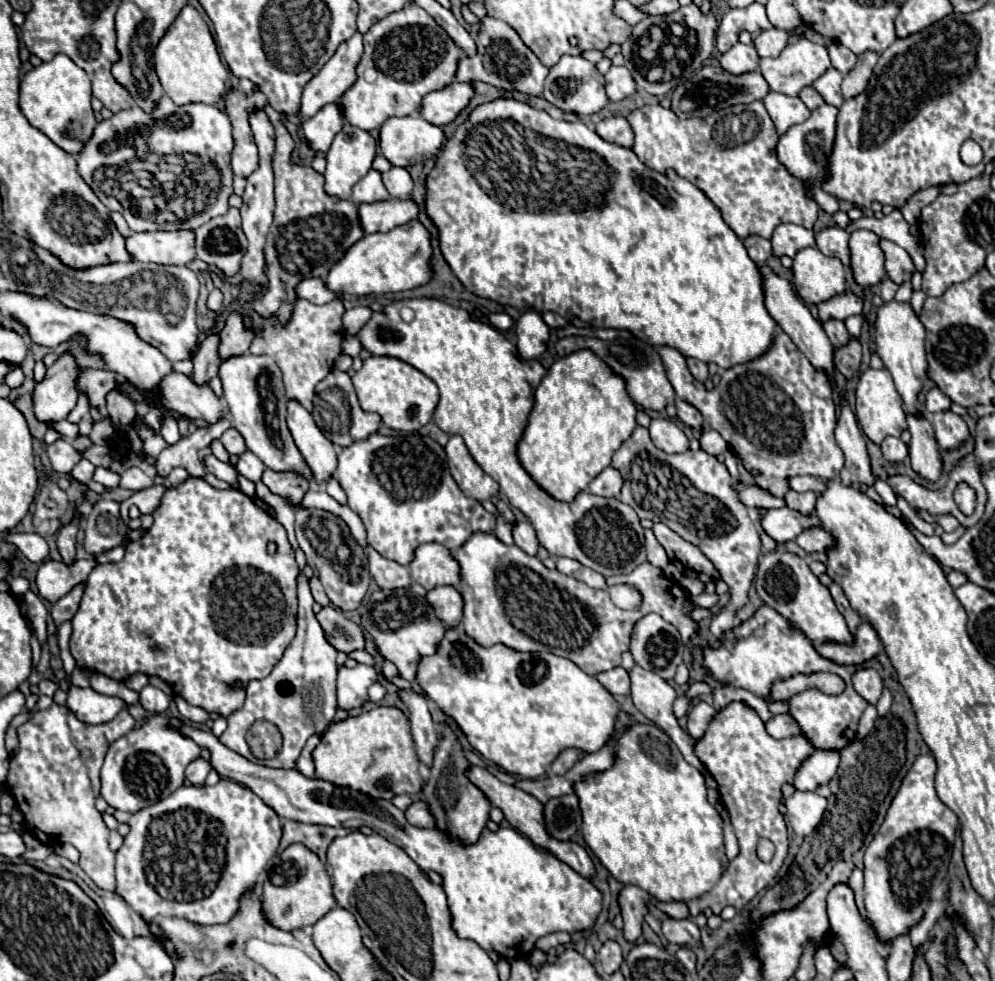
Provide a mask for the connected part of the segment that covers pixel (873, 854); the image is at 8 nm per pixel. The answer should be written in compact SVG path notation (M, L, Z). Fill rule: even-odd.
M934 756L916 758L888 808L884 824L864 854L864 904L874 932L884 944L922 920L932 892L948 874L958 816L938 798L934 790L934 772Z

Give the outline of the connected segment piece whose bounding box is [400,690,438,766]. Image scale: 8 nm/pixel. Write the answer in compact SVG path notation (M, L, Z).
M402 690L400 696L410 708L410 728L412 728L412 736L416 742L416 752L418 752L422 764L430 766L434 748L438 746L438 736L436 736L432 716L428 712L428 700L418 696L412 690Z

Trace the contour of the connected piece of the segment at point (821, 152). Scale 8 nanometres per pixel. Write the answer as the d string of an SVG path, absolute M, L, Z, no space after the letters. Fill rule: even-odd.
M824 104L812 112L810 120L792 126L788 132L784 132L778 138L778 144L776 144L778 162L784 164L794 178L802 180L802 186L808 196L812 196L812 186L820 186L828 178L826 164L828 164L828 158L832 152L834 136L836 136L836 108L830 104ZM806 144L808 144L808 150L814 158L806 152Z

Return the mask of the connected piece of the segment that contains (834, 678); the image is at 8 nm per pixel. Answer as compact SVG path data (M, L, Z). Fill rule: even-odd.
M827 672L813 673L815 677L815 688L829 695L838 695L844 692L844 680L836 674Z

